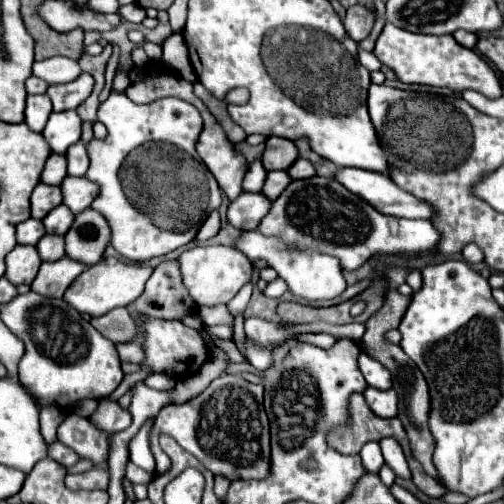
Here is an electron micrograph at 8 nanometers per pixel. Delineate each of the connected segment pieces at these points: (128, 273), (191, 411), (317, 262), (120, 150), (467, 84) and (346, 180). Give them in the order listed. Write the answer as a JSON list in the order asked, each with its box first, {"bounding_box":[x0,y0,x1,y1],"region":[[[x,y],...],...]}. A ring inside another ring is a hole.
[{"bounding_box":[64,257,152,317],"region":[[[108,257],[92,267],[86,267],[86,271],[82,271],[82,275],[74,279],[74,283],[66,289],[64,301],[70,303],[70,307],[74,307],[80,313],[88,313],[90,317],[100,317],[112,311],[114,307],[126,307],[136,297],[140,297],[144,291],[144,283],[148,281],[150,275],[152,267],[144,267],[138,263],[122,263],[114,257]]]},{"bounding_box":[150,375,270,481],"region":[[[222,375],[196,399],[184,405],[164,407],[150,429],[150,449],[156,459],[156,473],[168,467],[166,459],[160,457],[158,445],[158,435],[166,433],[172,435],[182,449],[190,449],[190,453],[194,453],[194,457],[214,475],[222,475],[228,481],[266,479],[270,475],[270,431],[262,395],[262,385],[252,385],[240,375]]]},{"bounding_box":[236,231,346,301],"region":[[[246,231],[236,239],[236,249],[242,251],[246,257],[252,259],[266,259],[272,269],[286,281],[290,293],[294,297],[302,297],[308,301],[318,299],[334,299],[346,289],[346,281],[342,277],[342,269],[338,265],[338,259],[332,255],[322,255],[316,251],[286,251],[284,243],[280,243],[276,237],[264,237],[258,231]]]},{"bounding_box":[86,91,222,261],"region":[[[112,91],[98,109],[98,121],[104,123],[108,133],[104,139],[88,143],[90,167],[86,179],[100,187],[90,207],[110,223],[110,245],[128,261],[146,261],[190,243],[204,219],[222,203],[220,187],[204,163],[202,171],[180,171],[182,161],[172,151],[178,149],[198,159],[194,145],[202,133],[200,113],[176,97],[136,105],[124,93]],[[132,167],[136,177],[132,177]]]},{"bounding_box":[374,23,502,99],"region":[[[386,23],[376,47],[374,55],[390,67],[396,77],[404,83],[422,83],[422,85],[434,85],[434,87],[450,87],[452,91],[464,91],[474,89],[486,95],[488,99],[496,99],[502,95],[500,79],[490,69],[490,65],[472,49],[466,49],[454,41],[452,35],[418,35],[408,33],[392,23]]]},{"bounding_box":[334,167,432,219],"region":[[[356,167],[336,169],[334,179],[338,179],[348,191],[354,191],[360,199],[366,199],[376,211],[406,219],[430,219],[432,209],[428,203],[418,201],[414,195],[396,187],[388,175],[362,171]]]}]

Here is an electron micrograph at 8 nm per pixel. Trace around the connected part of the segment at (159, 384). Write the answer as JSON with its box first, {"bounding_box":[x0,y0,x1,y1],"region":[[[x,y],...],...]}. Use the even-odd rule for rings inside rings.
{"bounding_box":[144,373,176,391],"region":[[[152,373],[144,385],[148,385],[150,389],[158,389],[158,391],[168,391],[176,385],[176,377],[168,375],[168,373]]]}

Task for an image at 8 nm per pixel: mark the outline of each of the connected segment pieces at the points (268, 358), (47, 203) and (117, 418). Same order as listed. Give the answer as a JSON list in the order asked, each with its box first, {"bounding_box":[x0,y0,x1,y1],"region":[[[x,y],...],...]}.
[{"bounding_box":[246,341,274,371],"region":[[[246,341],[246,355],[248,355],[248,361],[254,369],[258,371],[264,371],[266,365],[272,363],[272,349],[274,347],[266,347],[266,349],[260,349],[260,347],[254,347],[250,341]]]},{"bounding_box":[30,183,62,219],"region":[[[38,183],[32,191],[30,197],[30,207],[32,207],[32,217],[34,219],[44,219],[54,207],[58,207],[62,203],[62,193],[60,187],[52,187],[52,185],[44,185]]]},{"bounding_box":[90,399,132,433],"region":[[[98,399],[98,409],[90,415],[90,421],[108,433],[118,433],[130,427],[132,415],[114,399]]]}]

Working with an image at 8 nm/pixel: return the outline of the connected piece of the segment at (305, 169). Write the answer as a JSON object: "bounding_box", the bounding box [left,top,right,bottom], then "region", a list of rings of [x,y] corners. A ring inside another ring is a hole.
{"bounding_box":[288,159,314,179],"region":[[[296,159],[294,165],[288,169],[288,175],[290,175],[292,179],[308,179],[308,177],[314,175],[314,167],[312,167],[312,163],[306,161],[306,159]]]}

